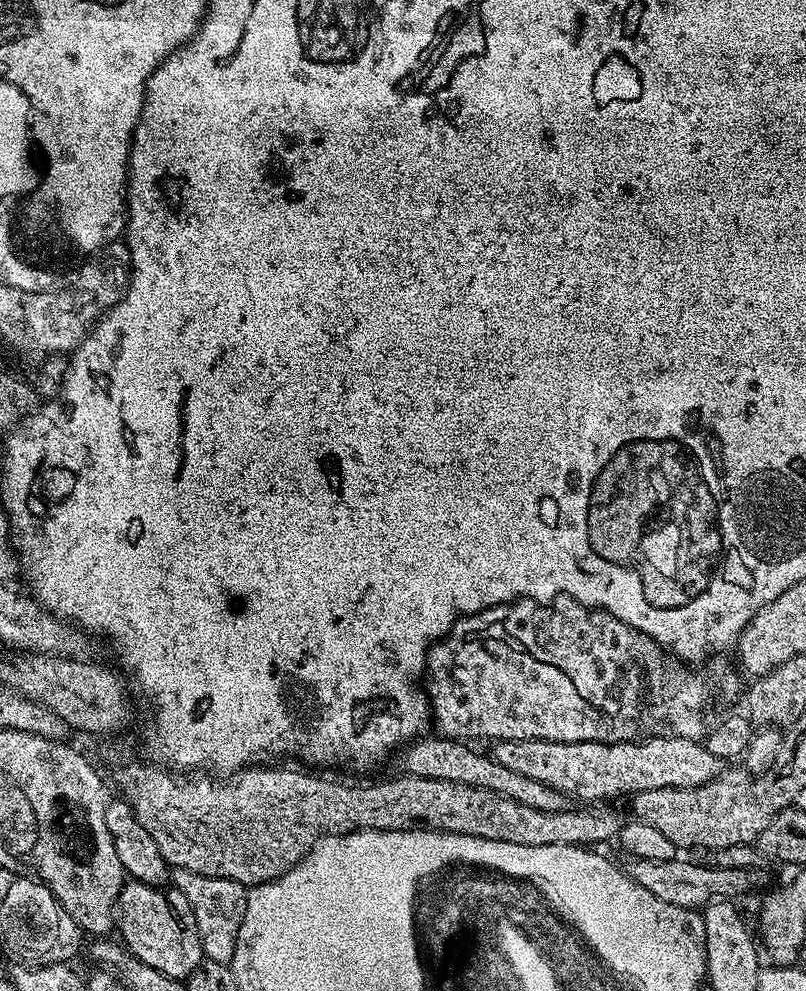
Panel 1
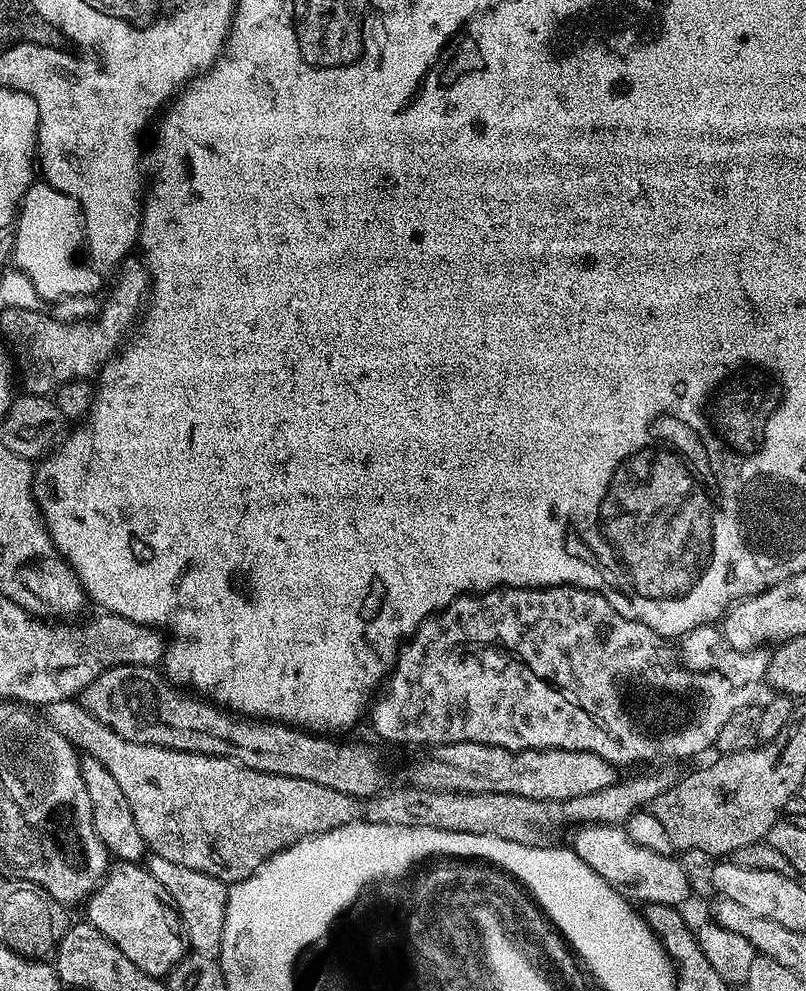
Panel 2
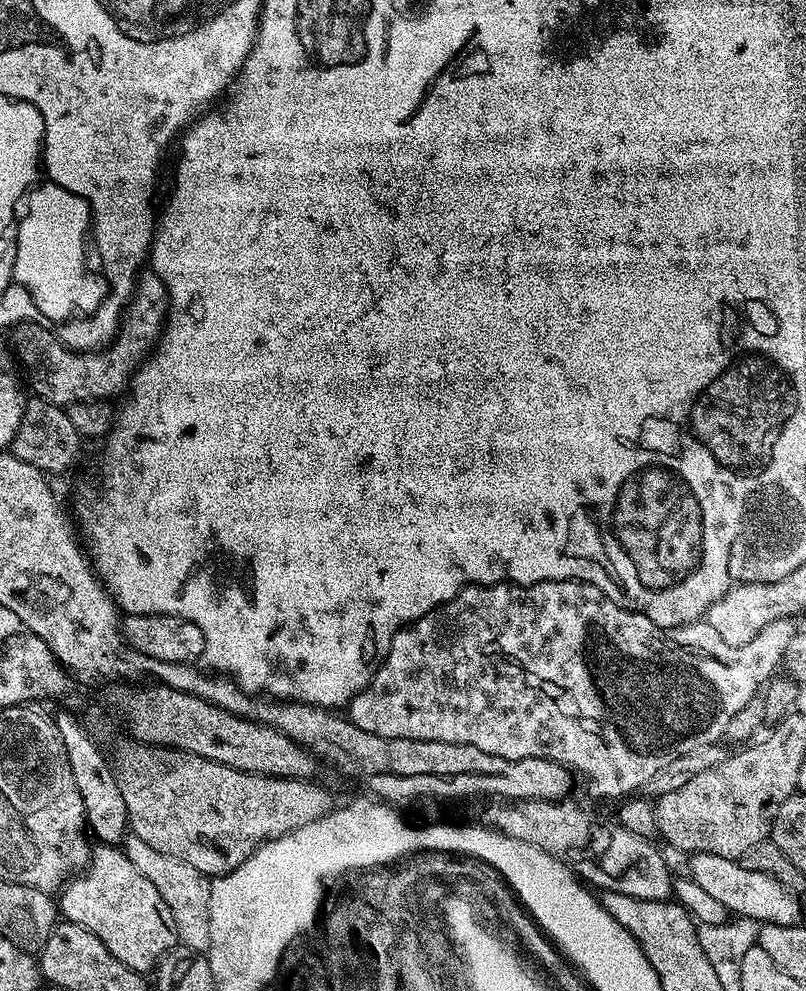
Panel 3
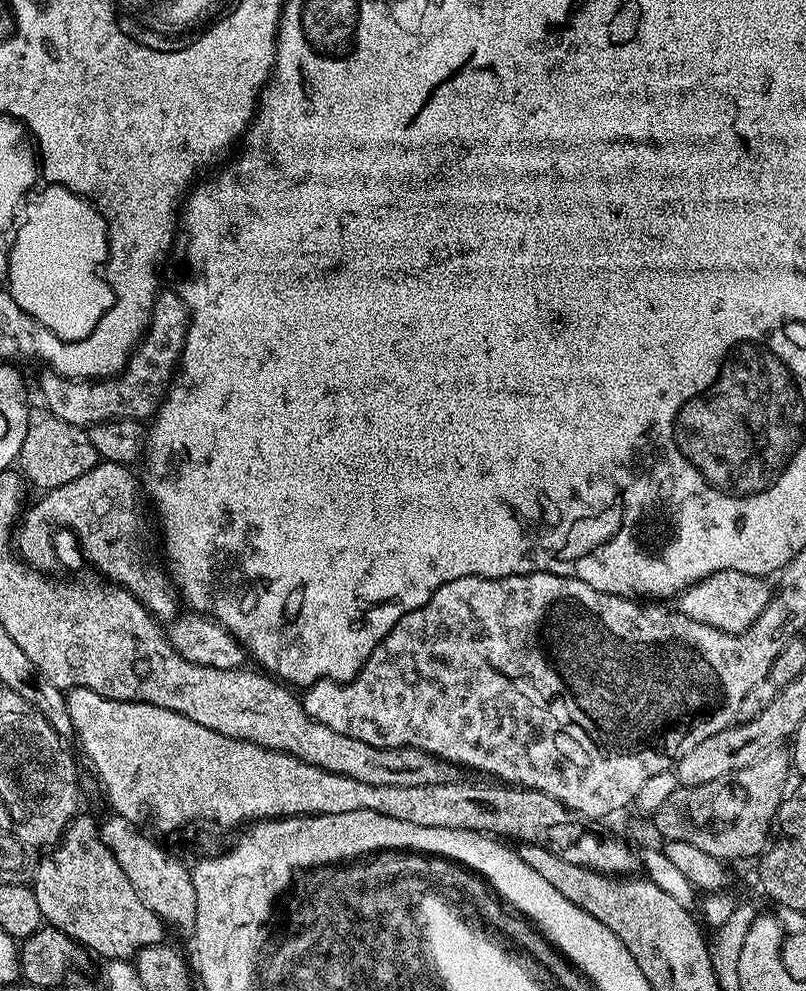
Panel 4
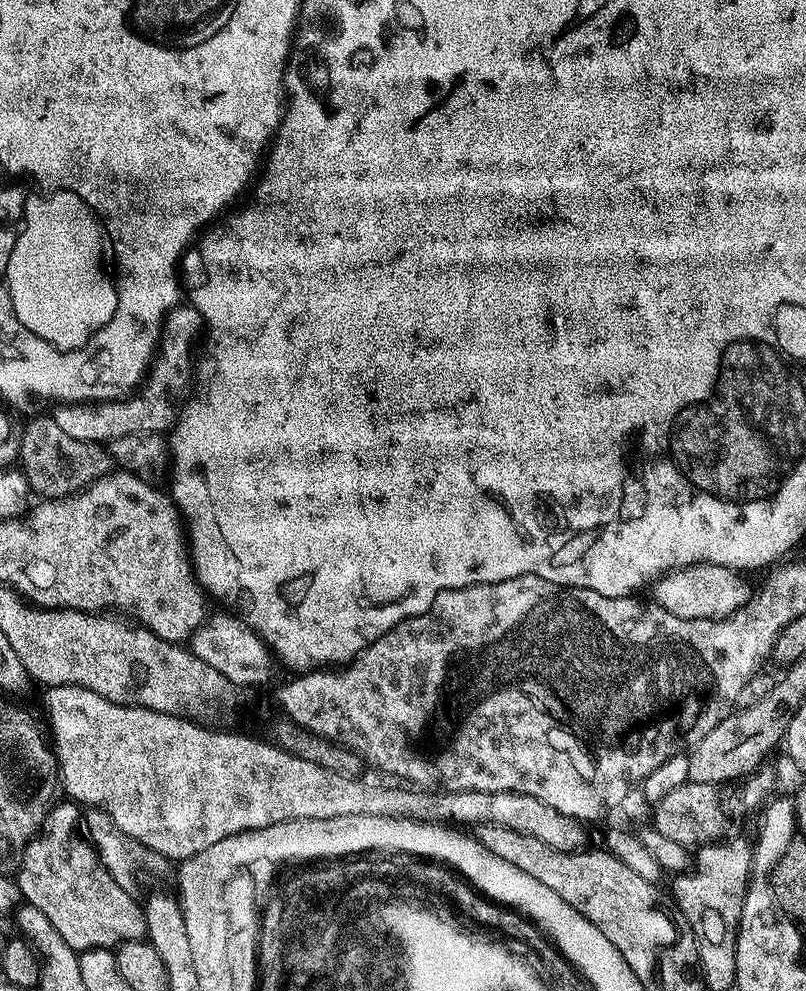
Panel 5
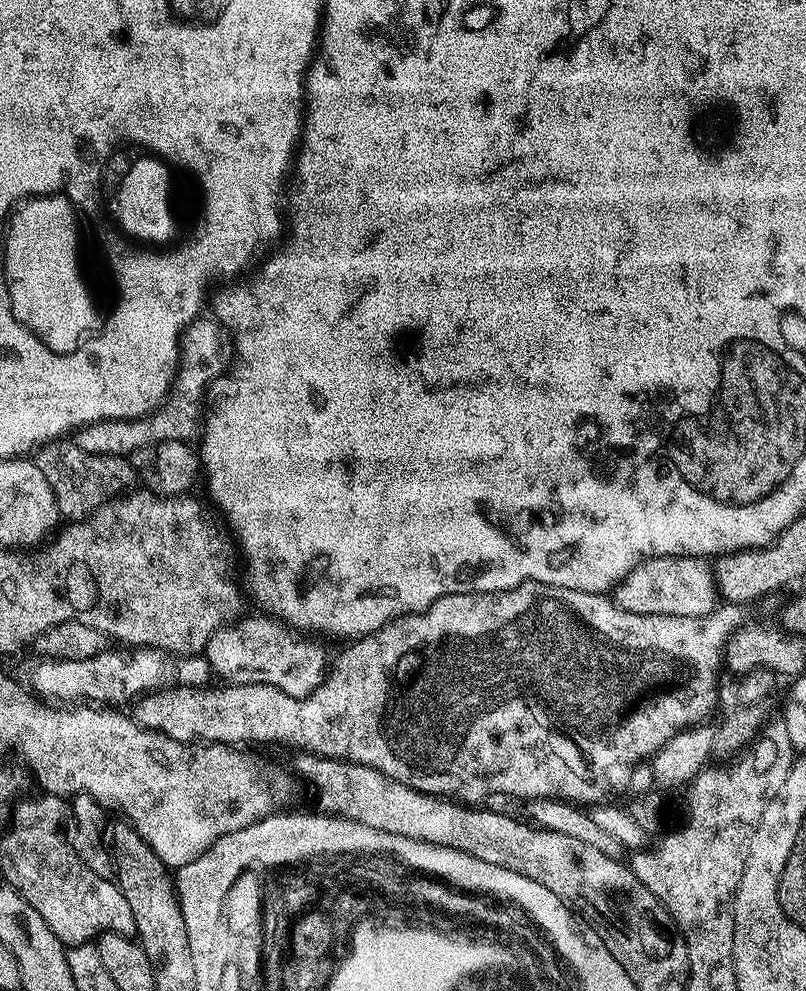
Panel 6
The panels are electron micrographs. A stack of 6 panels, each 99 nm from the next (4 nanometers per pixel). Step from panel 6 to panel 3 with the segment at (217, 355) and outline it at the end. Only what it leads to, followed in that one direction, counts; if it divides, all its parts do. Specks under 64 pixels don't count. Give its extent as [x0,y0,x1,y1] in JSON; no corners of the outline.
[10,270,171,406]

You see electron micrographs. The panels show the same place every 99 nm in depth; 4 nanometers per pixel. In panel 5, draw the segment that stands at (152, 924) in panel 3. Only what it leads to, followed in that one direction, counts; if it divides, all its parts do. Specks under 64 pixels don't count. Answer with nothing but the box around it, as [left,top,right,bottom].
[14,802,147,954]

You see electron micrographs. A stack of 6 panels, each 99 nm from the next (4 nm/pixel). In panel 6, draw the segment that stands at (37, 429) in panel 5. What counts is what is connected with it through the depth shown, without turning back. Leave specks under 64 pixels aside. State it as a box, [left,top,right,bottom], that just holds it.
[34,442,138,522]

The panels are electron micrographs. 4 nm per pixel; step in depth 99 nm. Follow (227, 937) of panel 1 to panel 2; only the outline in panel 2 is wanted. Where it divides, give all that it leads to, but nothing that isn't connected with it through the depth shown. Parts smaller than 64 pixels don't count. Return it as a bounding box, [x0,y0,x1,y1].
[146,854,228,957]

